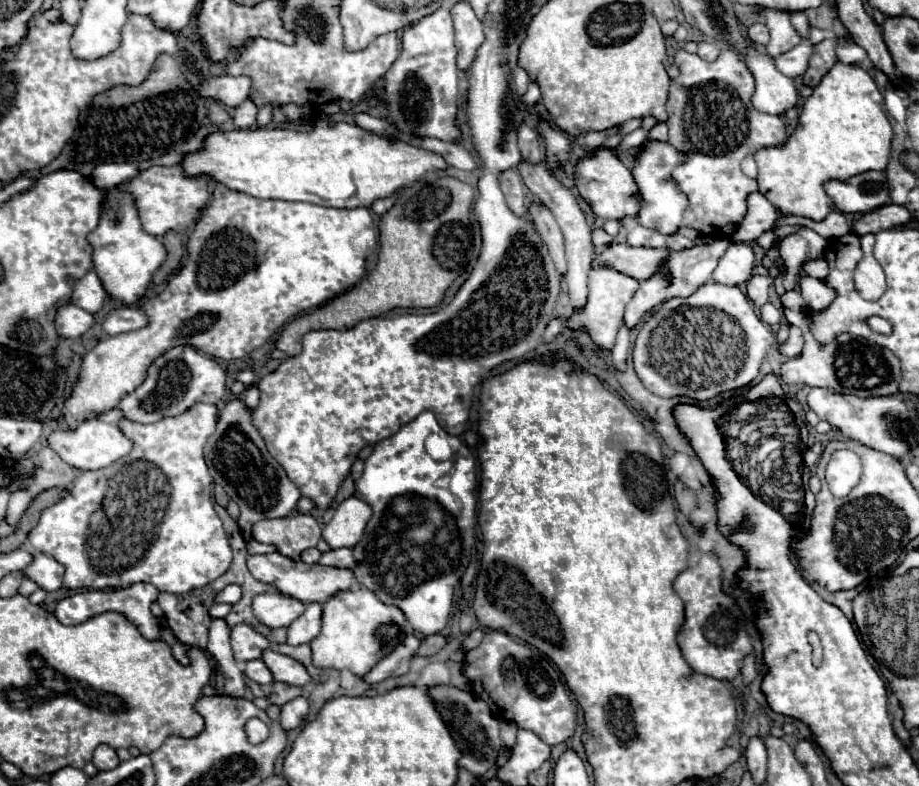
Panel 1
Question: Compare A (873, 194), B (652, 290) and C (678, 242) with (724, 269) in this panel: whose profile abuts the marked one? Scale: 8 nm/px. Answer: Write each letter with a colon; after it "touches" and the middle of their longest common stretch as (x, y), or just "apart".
A: apart
B: touches (718, 261)
C: apart

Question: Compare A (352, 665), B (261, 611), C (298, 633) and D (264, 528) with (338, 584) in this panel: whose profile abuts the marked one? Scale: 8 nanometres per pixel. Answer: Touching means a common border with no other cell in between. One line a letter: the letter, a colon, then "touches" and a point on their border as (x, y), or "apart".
A: touches (337, 592)
B: touches (289, 596)
C: touches (314, 602)
D: touches (284, 555)

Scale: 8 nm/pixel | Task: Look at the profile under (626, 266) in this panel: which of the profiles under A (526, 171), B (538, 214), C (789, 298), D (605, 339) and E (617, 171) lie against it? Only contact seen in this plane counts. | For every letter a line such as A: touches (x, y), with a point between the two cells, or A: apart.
A: touches (593, 258)
B: apart
C: apart
D: touches (618, 272)
E: apart

